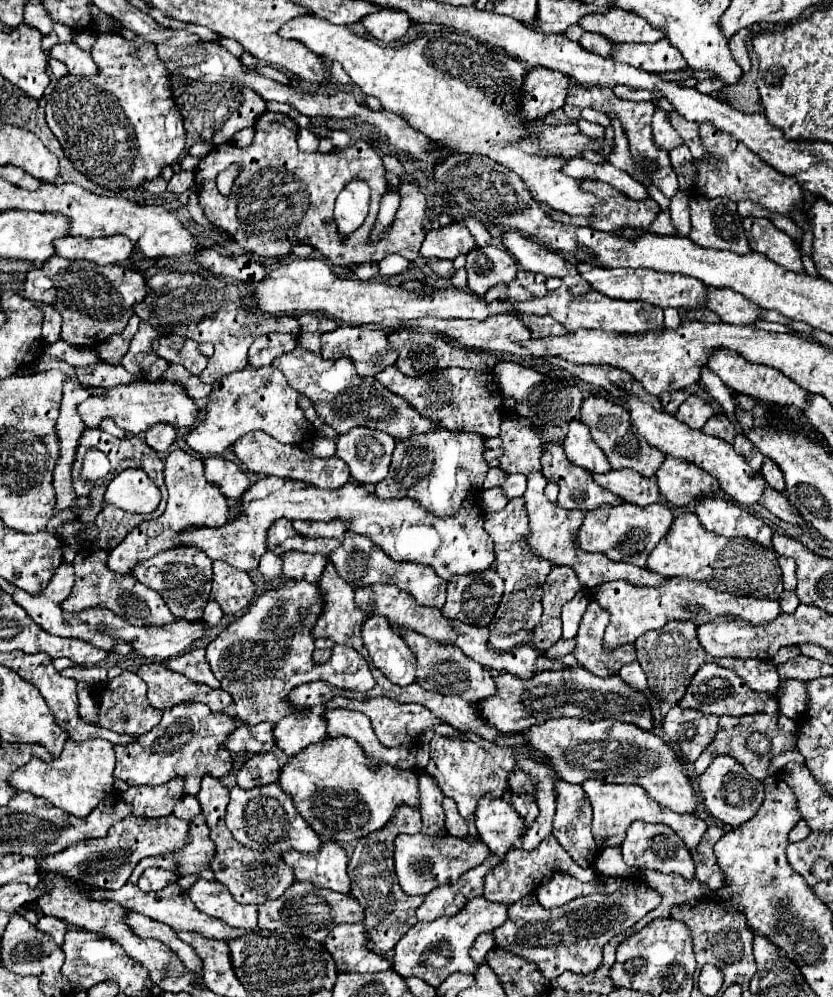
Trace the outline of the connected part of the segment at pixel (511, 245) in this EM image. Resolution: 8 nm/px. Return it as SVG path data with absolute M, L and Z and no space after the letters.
M507 232L503 236L503 244L525 270L561 278L567 286L571 286L569 292L573 296L583 296L591 288L589 284L583 282L583 278L579 278L579 274L575 274L575 266L567 258L547 250L545 246L539 246L537 242L521 236L519 232Z

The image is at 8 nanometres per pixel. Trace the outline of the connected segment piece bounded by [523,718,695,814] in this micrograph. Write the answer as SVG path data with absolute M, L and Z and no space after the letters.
M559 718L547 720L543 726L533 726L523 732L539 754L551 758L559 778L571 784L583 784L589 778L613 784L639 784L659 804L673 812L695 812L695 796L687 772L683 770L675 752L653 732L647 732L635 724L619 720L575 720Z

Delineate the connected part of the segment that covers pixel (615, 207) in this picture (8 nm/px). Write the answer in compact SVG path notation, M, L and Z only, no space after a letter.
M579 180L579 186L581 190L585 192L591 192L595 194L601 202L597 206L593 206L593 216L587 218L587 216L569 216L569 214L563 214L559 210L553 210L551 206L547 206L545 202L537 202L539 208L549 214L553 220L557 222L563 222L563 224L575 224L575 226L593 226L597 230L617 230L621 226L629 226L629 228L639 228L639 230L649 230L651 222L657 218L657 214L661 212L657 202L655 200L641 200L641 202L635 202L631 198L627 198L623 192L619 192L617 188L613 188L611 184L607 182L601 182L601 180Z

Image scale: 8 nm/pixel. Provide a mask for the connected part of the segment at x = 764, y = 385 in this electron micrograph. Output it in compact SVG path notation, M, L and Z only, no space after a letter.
M713 348L709 352L711 356L707 358L707 366L735 392L743 392L747 396L753 396L753 398L761 398L761 400L767 400L767 402L773 402L773 404L793 404L797 408L803 410L805 406L805 398L807 398L807 392L791 382L791 378L787 378L785 374L779 374L779 370L771 370L769 366L763 366L763 364L753 364L753 362L747 362L741 354L735 354L727 348Z

